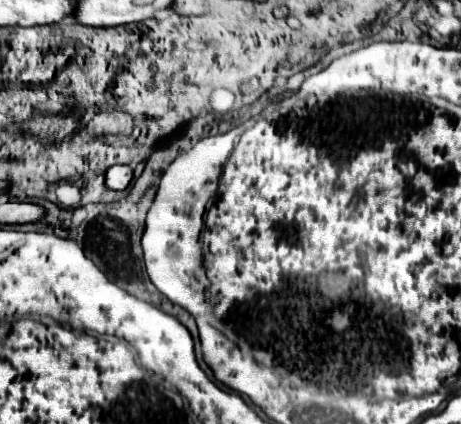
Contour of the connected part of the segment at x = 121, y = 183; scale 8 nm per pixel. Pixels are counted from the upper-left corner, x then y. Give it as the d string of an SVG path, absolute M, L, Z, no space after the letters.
M112 165L106 171L106 185L110 189L126 189L128 183L132 181L132 169L128 165Z

